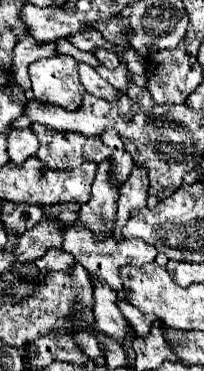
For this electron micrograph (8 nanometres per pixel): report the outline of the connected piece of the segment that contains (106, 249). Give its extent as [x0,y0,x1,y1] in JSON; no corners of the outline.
[62,225,156,289]

